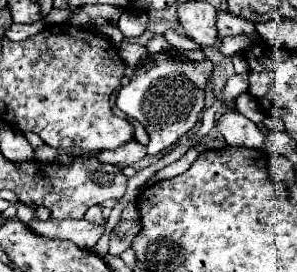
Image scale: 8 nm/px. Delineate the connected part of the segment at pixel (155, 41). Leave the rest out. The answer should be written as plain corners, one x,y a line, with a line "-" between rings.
155,34
153,38
148,42
146,48
150,54
160,53
169,50
167,43
164,43
164,36

